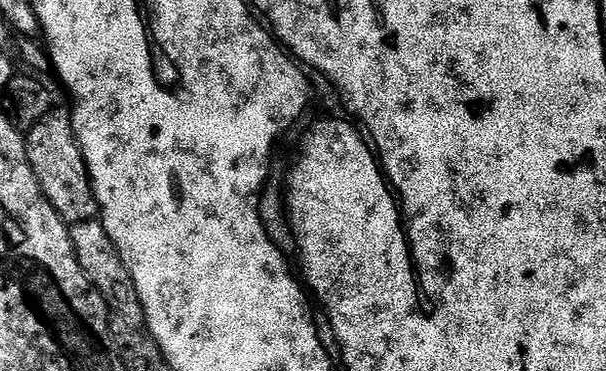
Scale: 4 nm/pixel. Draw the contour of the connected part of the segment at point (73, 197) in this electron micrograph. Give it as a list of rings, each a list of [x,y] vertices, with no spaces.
[[[52,109],[37,125],[33,125],[31,131],[26,132],[25,142],[27,144],[27,156],[29,165],[37,177],[43,195],[53,205],[53,209],[62,217],[63,222],[68,225],[84,223],[99,215],[99,202],[95,200],[95,190],[91,184],[91,174],[87,168],[85,157],[79,148],[79,142],[75,136],[75,130],[71,124],[71,116],[66,110]]]

